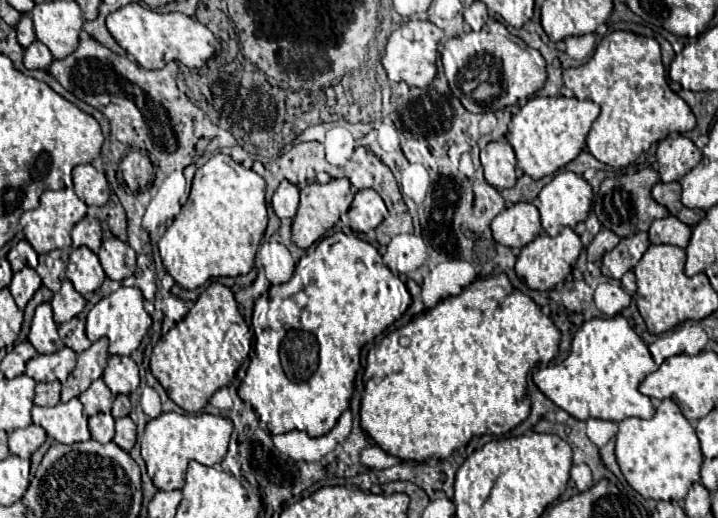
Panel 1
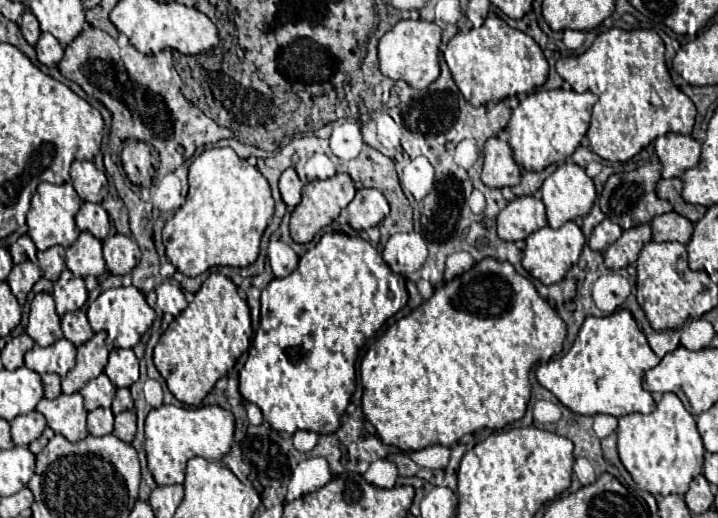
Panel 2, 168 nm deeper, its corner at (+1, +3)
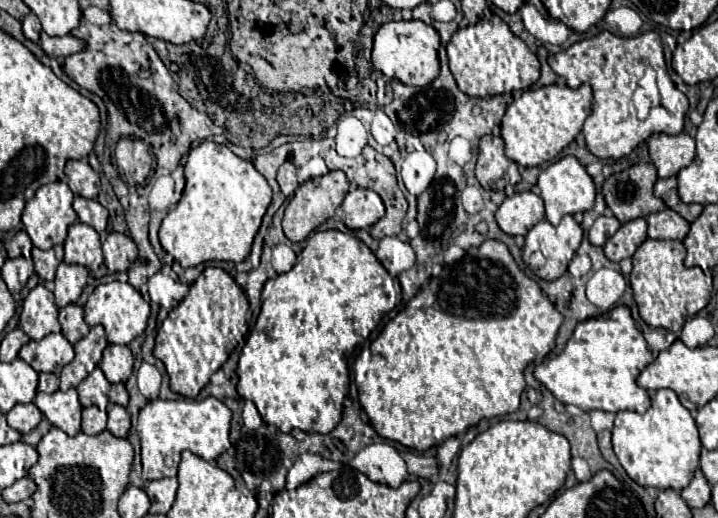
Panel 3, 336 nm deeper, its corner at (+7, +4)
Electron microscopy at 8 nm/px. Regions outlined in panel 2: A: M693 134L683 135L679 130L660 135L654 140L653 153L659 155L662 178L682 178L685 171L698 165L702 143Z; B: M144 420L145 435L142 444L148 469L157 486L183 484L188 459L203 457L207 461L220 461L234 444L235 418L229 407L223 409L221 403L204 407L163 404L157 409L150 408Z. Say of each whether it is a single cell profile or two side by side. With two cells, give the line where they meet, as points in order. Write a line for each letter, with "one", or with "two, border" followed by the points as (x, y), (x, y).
A: one
B: one

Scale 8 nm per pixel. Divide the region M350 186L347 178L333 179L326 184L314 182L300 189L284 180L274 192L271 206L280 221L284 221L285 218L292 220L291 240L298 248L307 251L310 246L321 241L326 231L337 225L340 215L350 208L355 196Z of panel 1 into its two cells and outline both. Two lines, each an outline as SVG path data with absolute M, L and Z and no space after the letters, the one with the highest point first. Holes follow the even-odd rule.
M337 178L326 184L314 182L299 189L297 214L290 225L291 240L298 248L307 251L310 246L323 239L327 230L337 225L340 215L346 213L353 202L355 195L351 192L350 186L347 178Z
M288 180L282 181L274 192L271 203L272 209L280 221L284 221L285 218L293 220L299 205L299 188Z

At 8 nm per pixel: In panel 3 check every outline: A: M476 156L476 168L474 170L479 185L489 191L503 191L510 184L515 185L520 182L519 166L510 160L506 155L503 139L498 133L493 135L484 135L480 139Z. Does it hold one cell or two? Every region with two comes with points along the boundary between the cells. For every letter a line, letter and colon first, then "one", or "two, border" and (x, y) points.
A: one

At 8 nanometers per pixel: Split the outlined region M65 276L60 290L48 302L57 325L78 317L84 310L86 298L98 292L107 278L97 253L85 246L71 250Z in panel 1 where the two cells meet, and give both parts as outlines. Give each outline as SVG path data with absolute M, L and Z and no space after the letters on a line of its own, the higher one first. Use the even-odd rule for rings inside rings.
M85 246L71 250L65 276L72 282L78 294L85 298L98 292L107 278L97 253Z
M65 279L60 290L54 293L53 298L50 298L48 303L51 304L53 310L54 322L59 325L78 317L84 310L86 298L78 294L70 280Z

